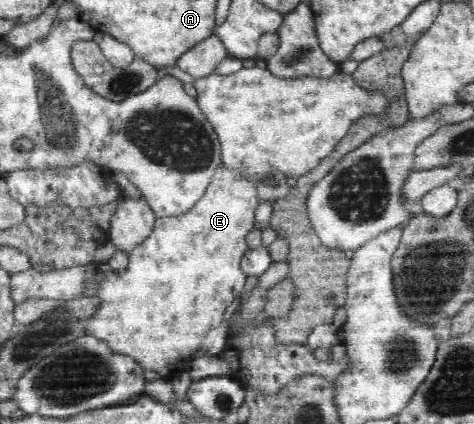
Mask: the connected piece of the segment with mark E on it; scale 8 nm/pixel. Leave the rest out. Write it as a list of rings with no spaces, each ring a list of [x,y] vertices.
[[[257,66],[251,68],[242,67],[239,71],[231,75],[217,75],[213,72],[211,75],[207,75],[207,77],[197,77],[194,79],[193,85],[197,90],[198,95],[195,99],[198,102],[201,112],[206,115],[207,120],[211,123],[217,135],[219,135],[222,165],[213,176],[211,185],[205,191],[205,195],[195,203],[195,207],[191,211],[187,211],[183,215],[156,218],[156,227],[151,233],[151,236],[129,253],[129,263],[125,269],[112,270],[108,268],[107,272],[103,268],[99,277],[101,287],[99,287],[99,293],[97,293],[97,296],[99,296],[99,309],[95,311],[95,315],[91,315],[91,319],[87,320],[87,327],[85,327],[85,334],[95,336],[107,342],[107,345],[117,353],[131,356],[145,370],[155,371],[160,374],[160,378],[171,380],[179,378],[179,375],[182,375],[188,370],[190,362],[199,351],[205,351],[207,355],[218,355],[224,351],[224,345],[230,333],[229,321],[225,322],[225,311],[233,303],[235,297],[239,293],[242,293],[245,279],[248,277],[243,272],[240,263],[243,255],[248,250],[245,239],[247,234],[254,228],[255,209],[260,205],[255,184],[259,183],[259,181],[265,181],[265,179],[271,179],[271,171],[273,169],[277,169],[277,171],[280,171],[286,177],[296,179],[303,177],[303,175],[318,167],[321,161],[332,153],[335,145],[349,134],[353,124],[358,123],[362,118],[368,117],[368,115],[384,115],[388,111],[387,96],[379,91],[370,93],[366,87],[359,85],[353,79],[352,74],[345,74],[342,71],[335,73],[335,75],[327,79],[313,76],[285,79],[275,77],[268,68],[261,69]]]

